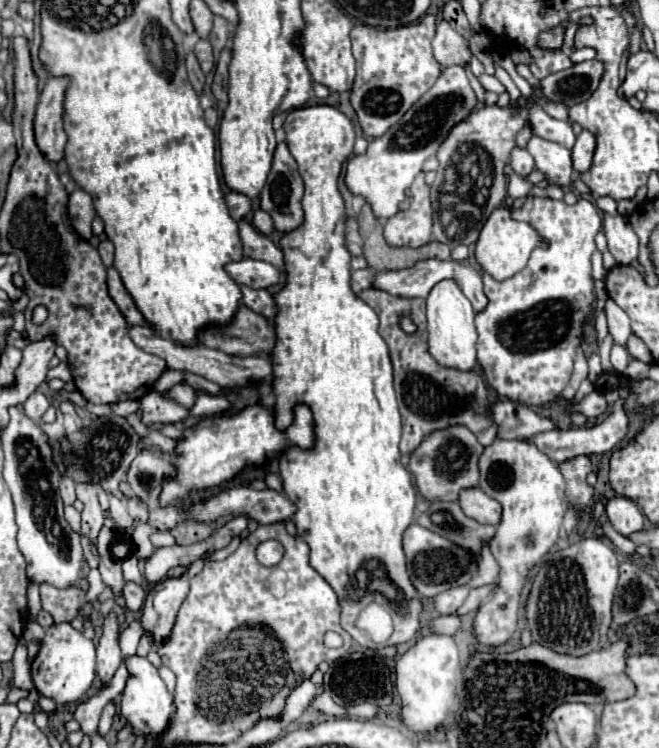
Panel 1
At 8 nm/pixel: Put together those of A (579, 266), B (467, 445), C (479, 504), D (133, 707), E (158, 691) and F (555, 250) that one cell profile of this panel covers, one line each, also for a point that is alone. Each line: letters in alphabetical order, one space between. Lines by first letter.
A F
B
C
D E

